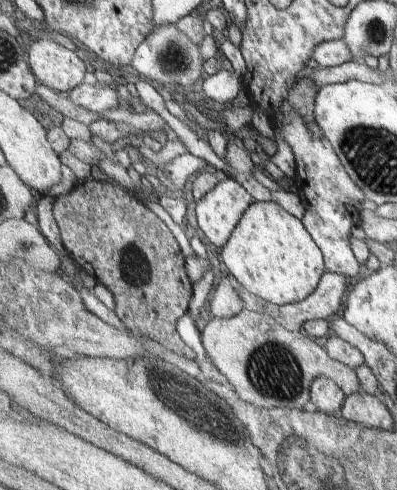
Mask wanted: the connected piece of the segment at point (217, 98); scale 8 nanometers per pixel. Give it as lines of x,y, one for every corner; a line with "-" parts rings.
225,69
216,74
206,75
202,81
203,92
218,104
229,103
240,89
244,89
243,77

